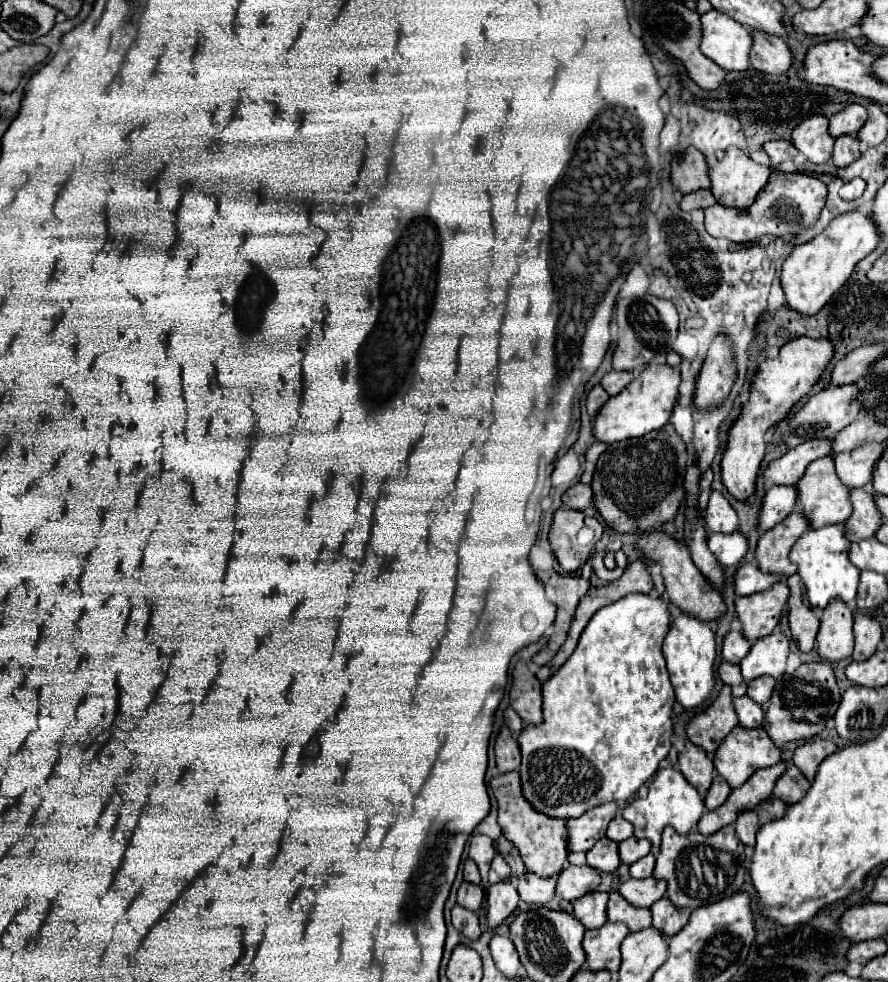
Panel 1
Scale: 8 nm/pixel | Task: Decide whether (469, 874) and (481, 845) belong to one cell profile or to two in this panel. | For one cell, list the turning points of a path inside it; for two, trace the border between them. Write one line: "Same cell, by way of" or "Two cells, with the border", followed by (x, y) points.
Two cells, with the border (469, 857), (475, 862), (475, 865), (478, 865), (481, 874), (481, 885)

